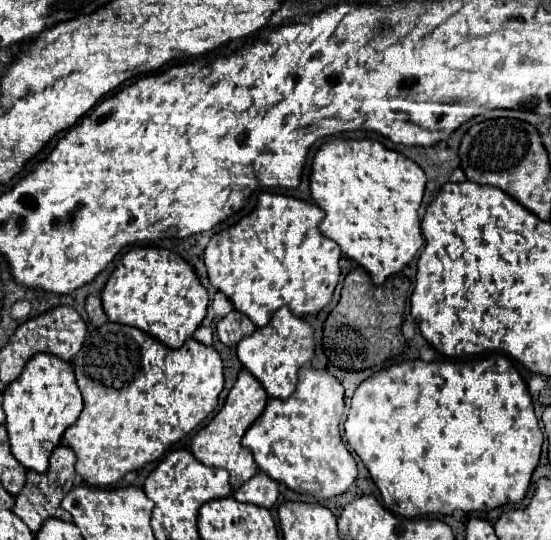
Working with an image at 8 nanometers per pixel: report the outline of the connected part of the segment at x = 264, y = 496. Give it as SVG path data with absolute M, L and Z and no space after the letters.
M258 471L242 487L238 487L232 497L242 503L254 503L254 505L270 509L278 499L278 483L270 479L264 471Z

